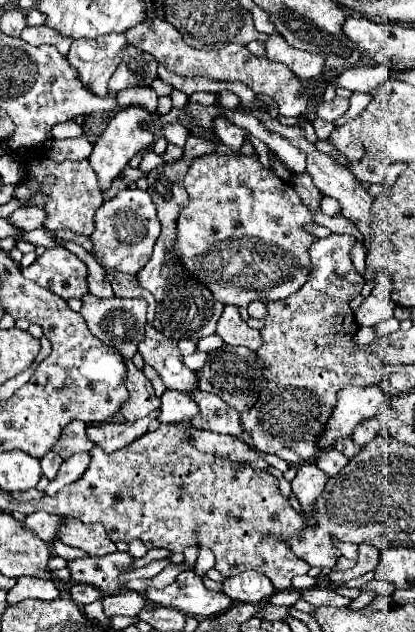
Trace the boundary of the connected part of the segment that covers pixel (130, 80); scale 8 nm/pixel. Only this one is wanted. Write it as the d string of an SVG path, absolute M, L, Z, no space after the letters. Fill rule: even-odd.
M134 46L126 48L122 64L110 78L110 92L118 92L130 86L150 86L158 78L156 66L158 62L152 54L142 52Z

